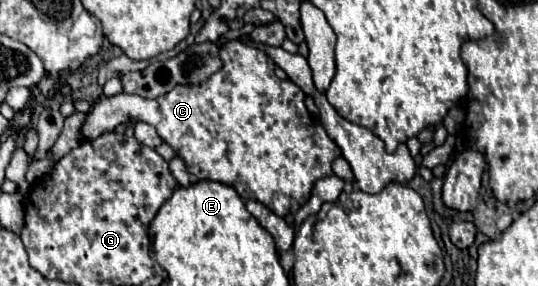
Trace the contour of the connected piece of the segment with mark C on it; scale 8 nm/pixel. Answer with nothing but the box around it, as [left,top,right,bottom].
[82,40,342,218]

